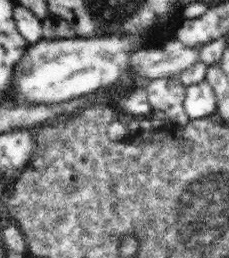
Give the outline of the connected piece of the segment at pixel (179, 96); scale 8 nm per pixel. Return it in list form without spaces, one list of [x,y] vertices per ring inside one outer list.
[[[158,78],[150,80],[145,92],[148,104],[153,110],[162,110],[166,118],[179,126],[184,126],[191,118],[184,108],[186,87],[175,78]]]

